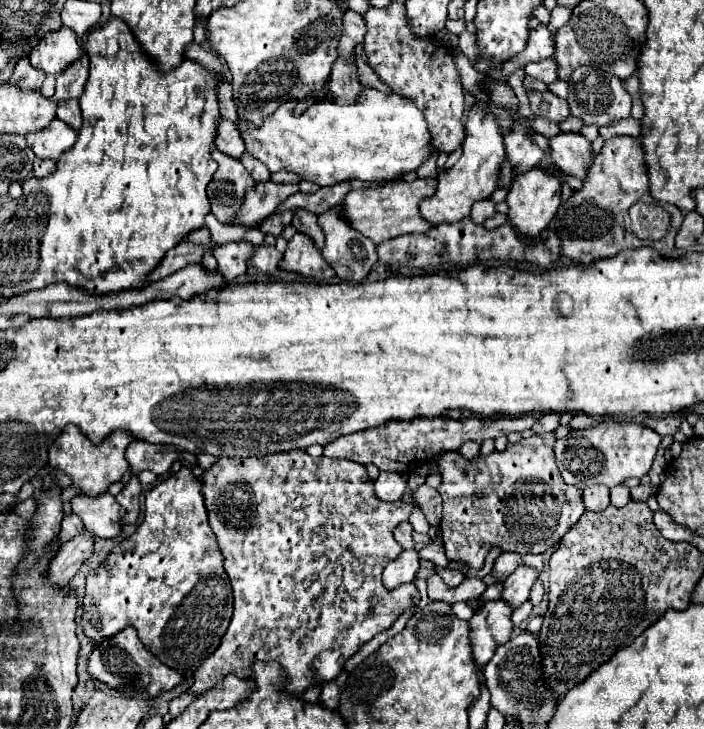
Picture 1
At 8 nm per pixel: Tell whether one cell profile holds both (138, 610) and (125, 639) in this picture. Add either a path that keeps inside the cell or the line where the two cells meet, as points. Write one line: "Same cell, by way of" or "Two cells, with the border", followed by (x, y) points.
Two cells, with the border (93, 645), (98, 644), (104, 638), (112, 637), (128, 626), (133, 626), (142, 644), (149, 648), (161, 663), (179, 670), (185, 676)

